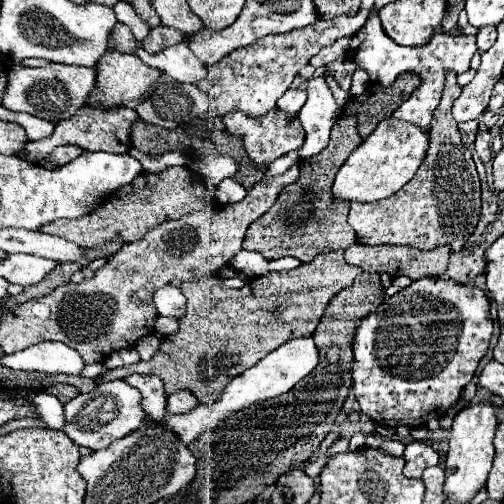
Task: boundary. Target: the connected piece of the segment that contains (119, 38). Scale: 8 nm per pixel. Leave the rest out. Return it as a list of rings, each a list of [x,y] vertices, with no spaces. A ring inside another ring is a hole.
[[[118,23],[114,29],[112,29],[112,39],[114,39],[114,49],[120,51],[120,53],[136,53],[136,47],[138,47],[138,41],[132,33],[132,29],[124,23]]]

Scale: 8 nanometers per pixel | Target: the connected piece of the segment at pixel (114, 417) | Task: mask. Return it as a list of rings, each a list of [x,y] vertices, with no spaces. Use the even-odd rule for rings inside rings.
[[[116,379],[116,381],[100,383],[90,393],[80,393],[78,397],[70,399],[64,405],[64,415],[66,415],[66,425],[62,431],[76,445],[82,445],[88,449],[104,449],[112,441],[122,439],[130,431],[140,427],[146,413],[142,409],[142,393],[130,387],[128,383]]]

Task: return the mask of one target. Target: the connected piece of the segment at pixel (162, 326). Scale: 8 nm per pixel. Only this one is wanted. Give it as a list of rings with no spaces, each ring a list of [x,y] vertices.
[[[158,317],[156,323],[154,323],[154,329],[156,329],[156,333],[160,333],[160,335],[166,337],[170,333],[176,333],[178,331],[178,321],[166,319],[166,317]]]

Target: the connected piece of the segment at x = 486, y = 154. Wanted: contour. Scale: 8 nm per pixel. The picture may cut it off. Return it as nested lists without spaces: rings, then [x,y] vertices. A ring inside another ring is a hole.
[[[478,131],[476,135],[476,143],[474,143],[476,153],[480,155],[480,159],[486,163],[492,159],[492,149],[490,149],[490,133],[488,131]]]

